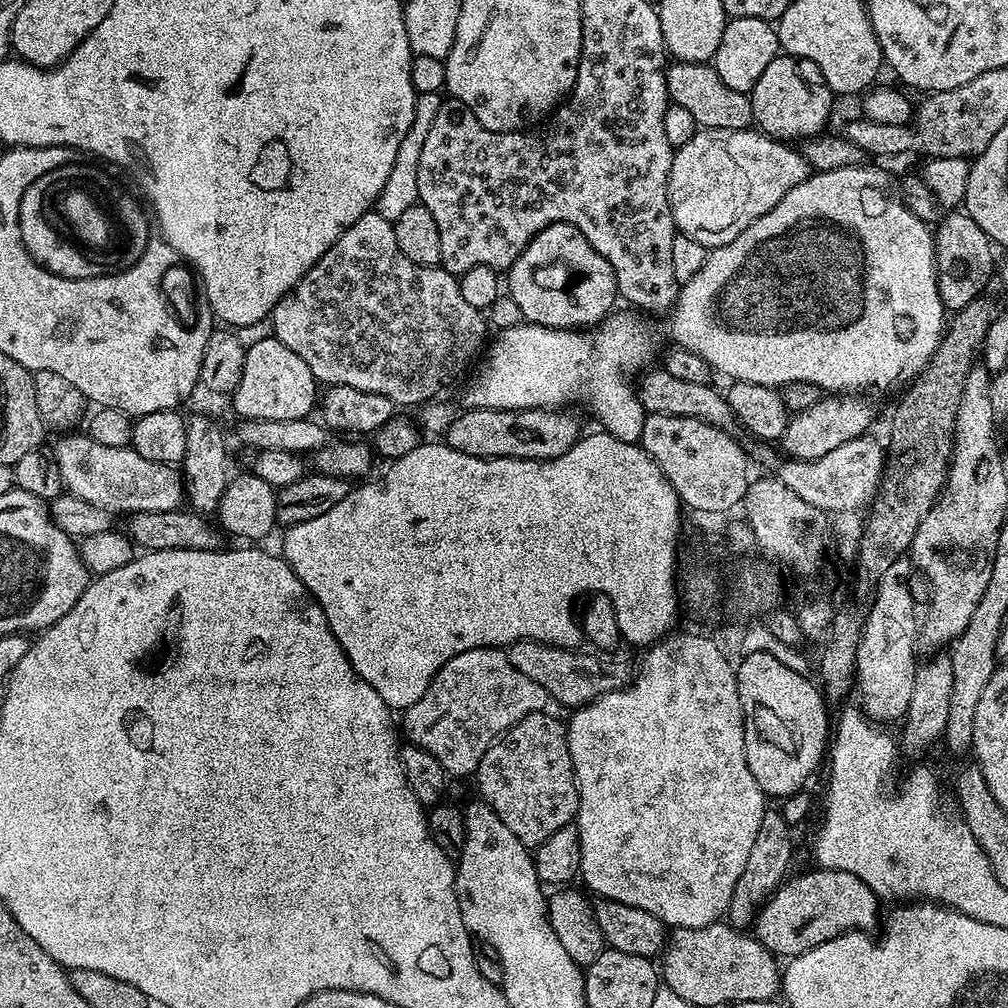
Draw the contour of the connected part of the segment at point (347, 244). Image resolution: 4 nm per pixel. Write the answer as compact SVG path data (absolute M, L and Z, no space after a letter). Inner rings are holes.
M375 210L362 214L362 218L358 218L358 222L354 222L354 226L350 226L350 230L341 234L334 242L334 246L330 246L330 250L326 250L326 254L322 254L322 258L318 258L315 266L282 297L278 306L274 306L270 323L272 335L275 336L276 340L282 342L282 346L294 350L294 354L298 354L298 358L302 358L302 362L306 362L306 366L310 366L310 374L314 374L314 378L321 385L354 386L354 390L366 390L370 394L382 394L386 398L390 398L393 405L396 406L400 406L400 404L420 406L439 397L436 395L447 384L454 383L464 371L467 373L469 371L468 363L472 359L475 361L481 355L486 344L486 336L484 340L486 316L481 309L469 306L462 299L459 279L451 276L443 266L423 268L410 262L410 258L406 258L406 254L402 254L402 250L398 250L398 238L394 238L392 225L393 221L382 218L382 214L378 214Z

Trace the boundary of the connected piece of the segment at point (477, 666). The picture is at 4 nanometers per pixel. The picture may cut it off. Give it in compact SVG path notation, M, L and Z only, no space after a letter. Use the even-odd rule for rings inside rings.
M475 648L450 658L450 662L446 662L438 674L434 674L426 694L422 694L422 698L418 698L418 702L409 708L403 709L402 732L408 735L406 740L409 745L416 745L432 754L449 777L471 777L491 744L495 744L499 737L510 731L522 718L545 711L548 704L550 697L545 688L538 686L534 678L526 678L522 670L517 670L510 662L507 651L500 648Z

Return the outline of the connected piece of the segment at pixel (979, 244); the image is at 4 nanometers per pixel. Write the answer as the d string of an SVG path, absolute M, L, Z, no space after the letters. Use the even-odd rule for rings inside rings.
M952 210L935 225L936 281L940 297L949 313L970 306L970 302L985 295L984 287L994 280L994 260L992 264L992 239L963 210Z

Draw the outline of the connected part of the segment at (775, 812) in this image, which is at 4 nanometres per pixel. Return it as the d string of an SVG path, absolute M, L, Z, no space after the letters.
M765 807L762 826L758 826L754 847L751 848L746 862L746 870L742 870L742 878L738 878L738 886L734 886L734 894L730 898L726 920L732 927L747 929L755 921L761 904L784 883L789 875L788 863L792 860L792 832L794 832L793 825L786 822L779 807Z

